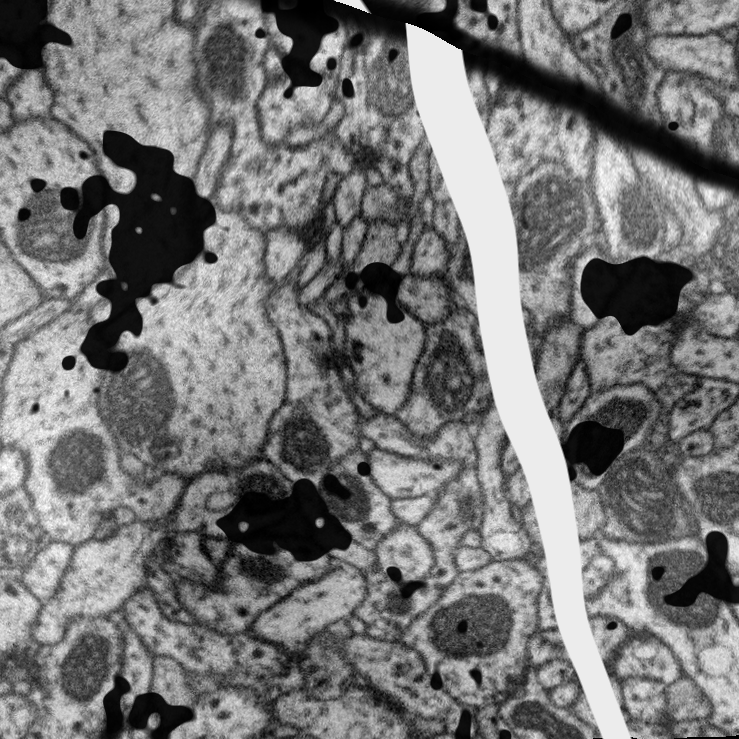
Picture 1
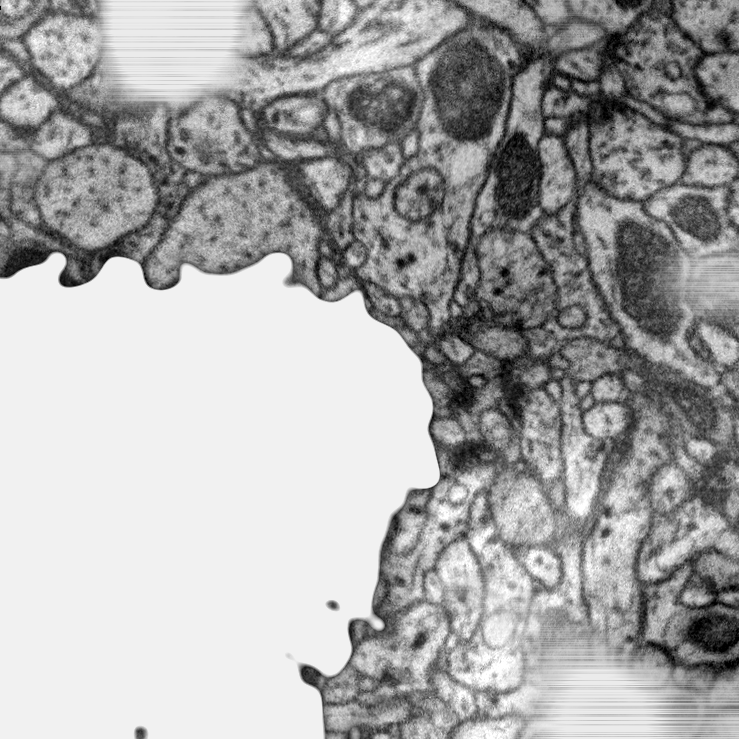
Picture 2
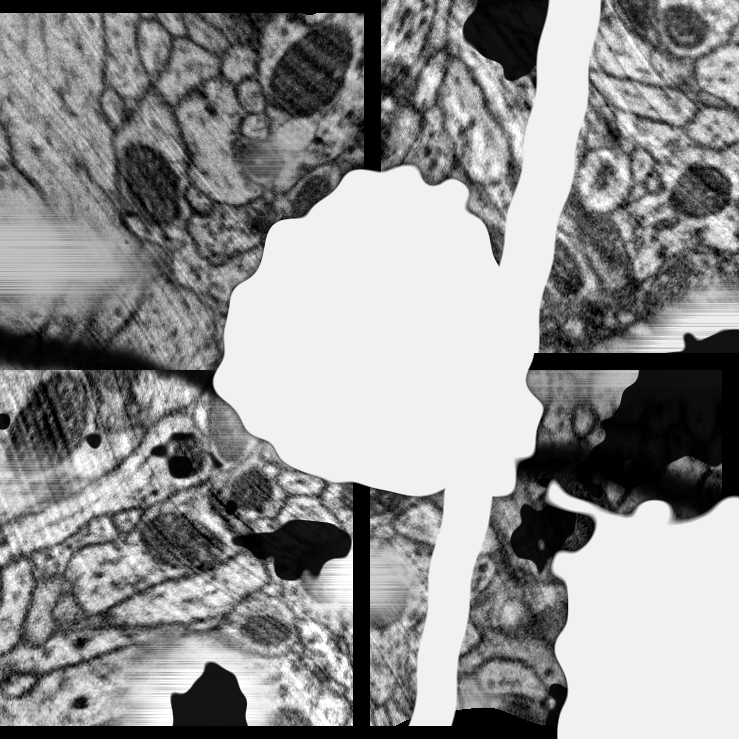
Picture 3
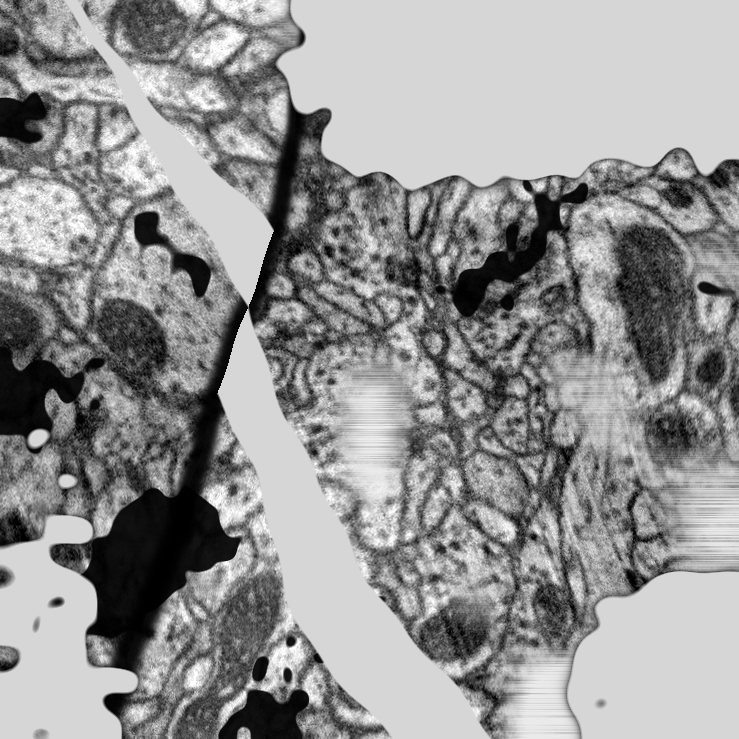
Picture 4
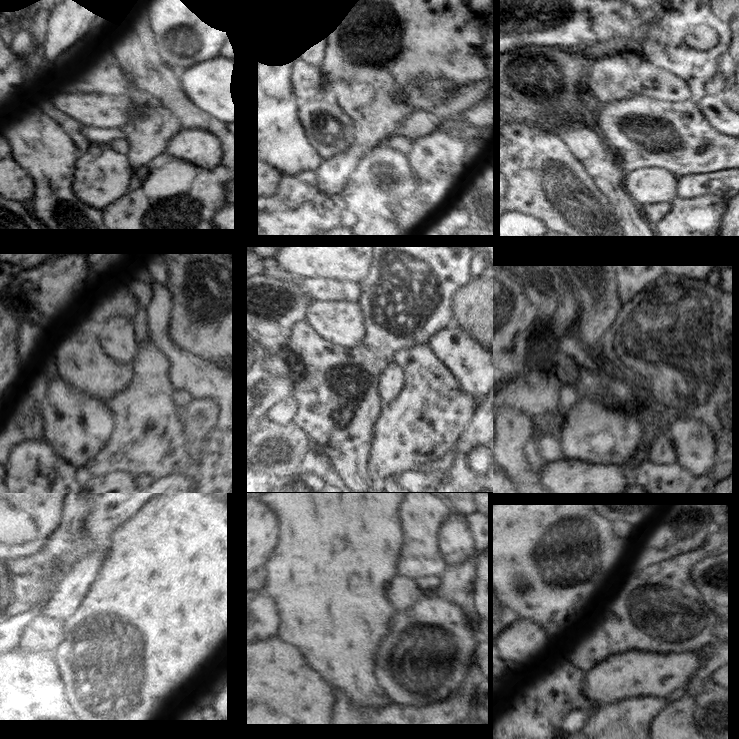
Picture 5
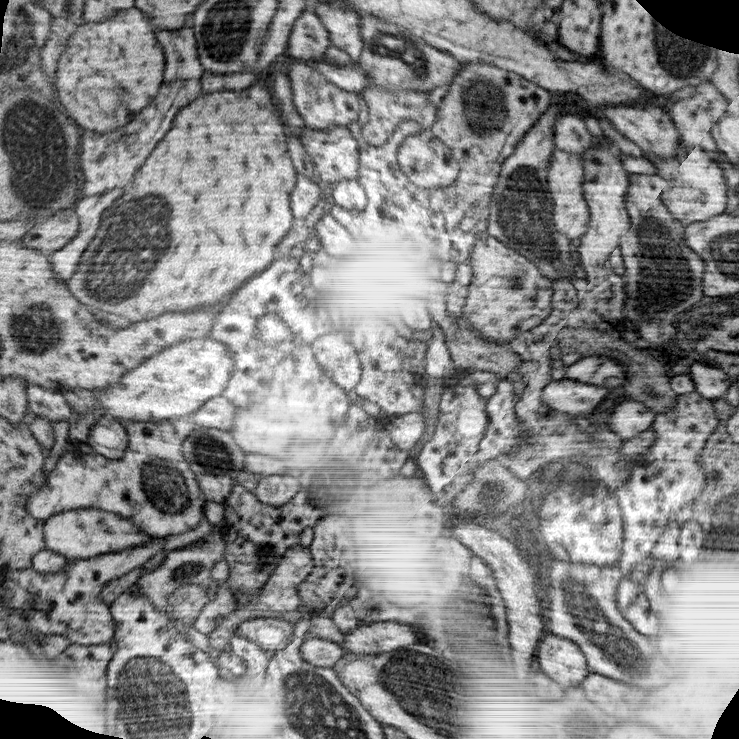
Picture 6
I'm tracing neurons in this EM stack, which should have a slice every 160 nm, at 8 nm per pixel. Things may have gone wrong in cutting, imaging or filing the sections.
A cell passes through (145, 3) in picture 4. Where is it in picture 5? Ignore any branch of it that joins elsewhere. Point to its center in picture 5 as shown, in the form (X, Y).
(425, 557)

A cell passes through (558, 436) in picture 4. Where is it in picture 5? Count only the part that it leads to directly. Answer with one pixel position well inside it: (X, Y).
(588, 487)

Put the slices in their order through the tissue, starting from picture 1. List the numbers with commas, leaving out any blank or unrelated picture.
1, 3, 5, 6, 2, 4

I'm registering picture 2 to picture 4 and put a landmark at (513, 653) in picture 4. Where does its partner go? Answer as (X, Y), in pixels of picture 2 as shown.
(521, 686)

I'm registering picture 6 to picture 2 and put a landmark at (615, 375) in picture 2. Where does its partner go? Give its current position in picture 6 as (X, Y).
(589, 365)

